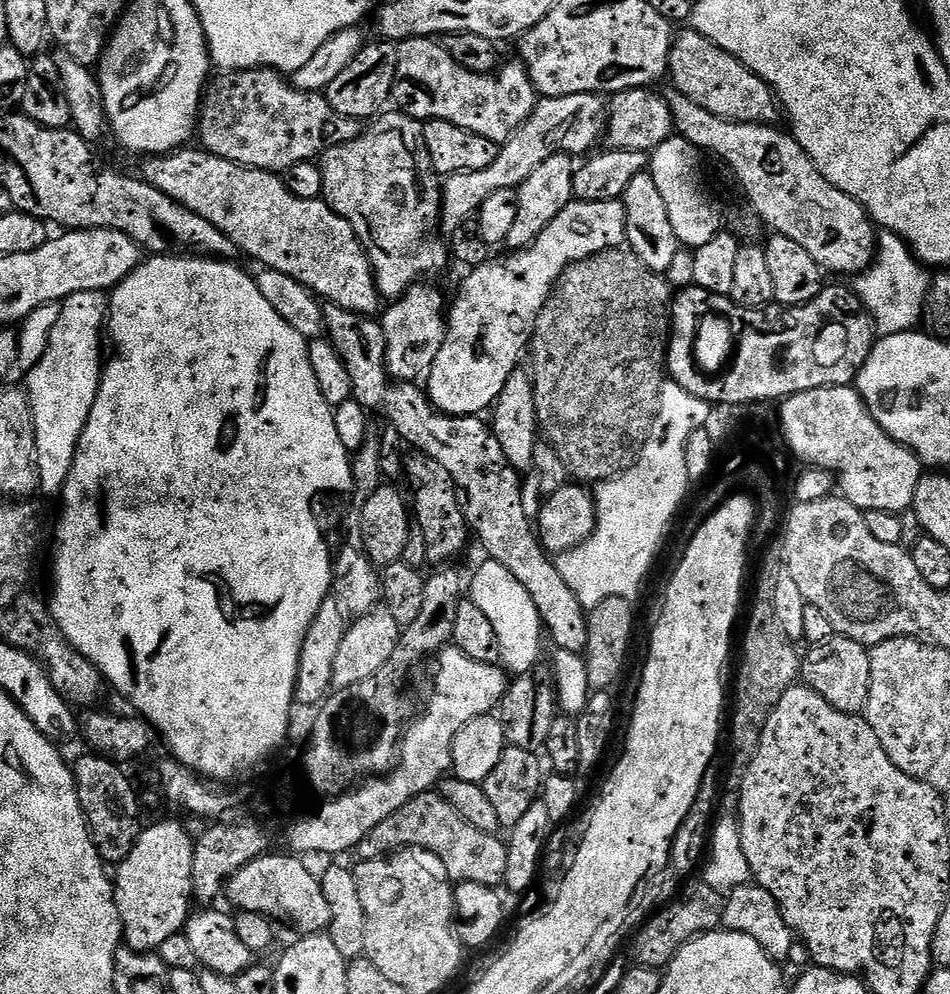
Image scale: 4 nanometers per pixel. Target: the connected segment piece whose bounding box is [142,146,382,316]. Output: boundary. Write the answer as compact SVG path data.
M185 146L166 156L149 155L143 161L143 180L162 190L162 194L170 194L174 202L194 210L194 214L202 214L206 222L214 222L214 226L218 226L218 230L222 230L222 234L226 234L241 253L253 256L260 266L290 274L290 278L302 282L302 286L315 292L317 297L323 298L328 304L337 304L364 316L381 311L382 297L376 288L376 273L346 218L339 216L323 199L307 200L290 194L287 183L277 173L247 168L226 158L218 158L199 147L192 147Z

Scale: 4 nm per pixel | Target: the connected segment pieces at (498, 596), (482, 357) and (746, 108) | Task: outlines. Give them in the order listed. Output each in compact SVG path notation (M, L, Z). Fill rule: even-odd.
M485 559L485 564L476 572L476 577L470 580L470 599L478 606L482 606L482 611L486 613L486 618L490 618L494 630L498 633L500 643L500 659L503 667L509 673L519 674L529 672L537 667L540 656L540 632L542 636L542 623L540 612L534 606L530 594L496 560Z
M573 199L532 244L509 251L509 256L500 256L497 260L496 257L489 258L482 266L471 269L460 284L456 301L453 304L451 301L446 316L448 333L444 345L442 350L438 350L438 358L434 358L432 369L426 374L426 391L432 405L448 416L480 416L484 411L487 413L502 394L502 386L506 386L510 374L521 367L520 359L523 356L525 359L532 334L536 331L536 319L546 306L552 289L560 281L560 276L571 264L611 248L625 247L627 238L626 210L620 200L586 202Z
M691 26L685 28L685 32L675 33L668 59L670 80L676 83L673 84L675 91L683 93L695 104L723 120L775 125L776 119L781 119L782 108L772 87L761 76L750 71L741 60L710 42L710 38Z

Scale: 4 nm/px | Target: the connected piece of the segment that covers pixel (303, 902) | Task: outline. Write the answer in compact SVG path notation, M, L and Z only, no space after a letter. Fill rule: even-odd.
M272 855L259 856L257 860L242 866L242 870L238 870L232 875L230 892L232 888L233 909L262 914L276 922L289 920L290 923L304 928L300 930L305 933L331 929L330 902L326 902L326 894L322 894L322 886L317 873L312 873L300 861L303 859L297 858L295 855Z

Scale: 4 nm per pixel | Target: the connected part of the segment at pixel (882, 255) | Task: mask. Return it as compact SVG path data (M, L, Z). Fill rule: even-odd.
M887 230L878 236L879 247L876 259L863 274L855 277L856 297L864 304L864 309L872 315L876 331L880 336L893 336L913 331L924 319L926 294L930 283L930 272L912 255L912 249L901 236Z

